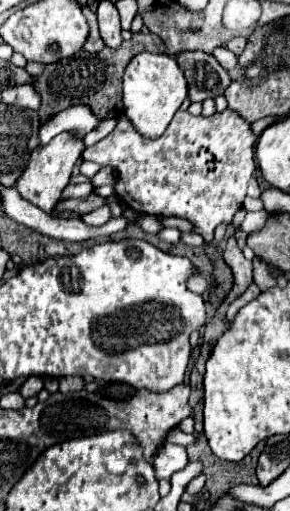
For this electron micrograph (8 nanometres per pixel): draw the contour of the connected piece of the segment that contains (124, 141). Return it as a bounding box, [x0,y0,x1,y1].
[83,109,255,243]

